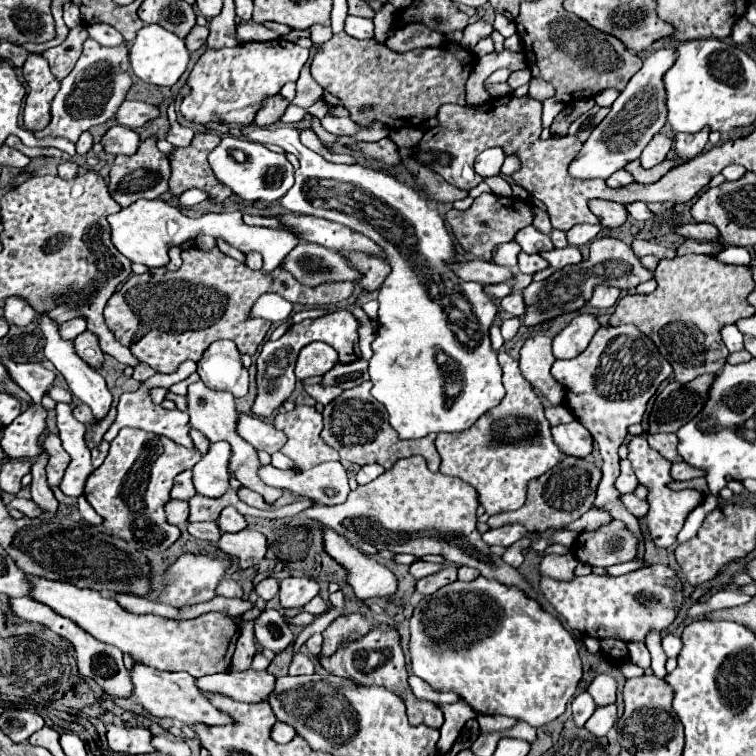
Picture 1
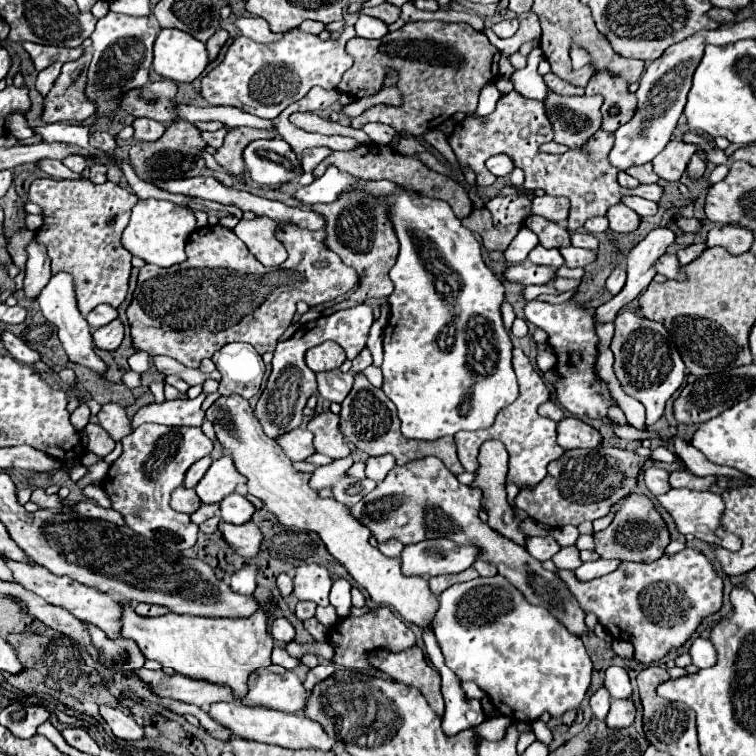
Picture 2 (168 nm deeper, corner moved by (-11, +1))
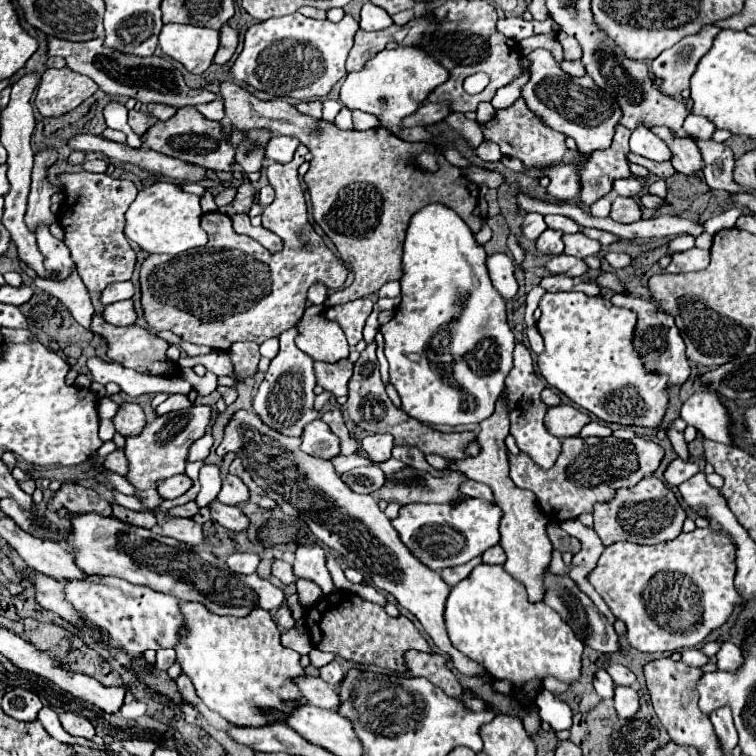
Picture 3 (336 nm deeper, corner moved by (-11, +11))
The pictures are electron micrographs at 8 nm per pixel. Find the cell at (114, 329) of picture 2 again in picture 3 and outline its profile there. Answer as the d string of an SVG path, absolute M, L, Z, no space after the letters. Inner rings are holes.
M119 300L115 304L109 304L105 306L105 312L103 312L103 318L111 324L117 324L117 326L127 326L127 324L133 324L137 320L137 312L133 308L133 300Z

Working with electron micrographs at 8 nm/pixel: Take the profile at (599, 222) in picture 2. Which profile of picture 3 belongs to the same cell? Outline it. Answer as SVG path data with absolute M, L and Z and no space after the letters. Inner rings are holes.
M611 196L599 198L591 204L591 214L593 216L609 216L609 210L611 210Z

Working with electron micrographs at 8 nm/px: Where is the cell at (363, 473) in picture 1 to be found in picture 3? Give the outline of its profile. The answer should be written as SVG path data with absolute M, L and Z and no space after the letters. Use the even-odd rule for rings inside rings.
M371 434L361 440L363 450L375 460L375 462L385 462L391 458L391 448L395 446L391 434Z

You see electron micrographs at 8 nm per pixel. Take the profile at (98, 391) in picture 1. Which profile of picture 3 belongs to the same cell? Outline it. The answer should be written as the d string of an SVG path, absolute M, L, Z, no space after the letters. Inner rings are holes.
M39 224L35 228L35 238L37 238L37 246L39 250L47 256L47 268L59 272L59 280L65 280L71 270L75 268L75 262L71 260L69 248L65 246L65 242L57 240L51 232L47 224Z

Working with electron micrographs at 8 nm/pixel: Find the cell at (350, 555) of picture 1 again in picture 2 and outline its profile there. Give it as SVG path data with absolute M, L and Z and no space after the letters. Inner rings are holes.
M239 394L221 396L217 402L213 402L211 408L205 410L205 420L213 422L217 440L227 452L231 452L237 470L247 478L249 494L261 498L265 508L273 512L281 524L293 530L317 532L331 556L339 560L353 576L353 580L369 592L373 602L393 606L395 612L417 626L431 624L431 618L439 604L437 598L431 594L427 580L419 576L405 576L401 572L399 560L387 558L377 548L373 548L369 544L371 532L363 528L363 524L355 522L355 518L349 518L351 514L347 514L345 504L335 502L333 498L319 498L319 494L309 488L311 474L293 470L291 460L283 454L283 450L279 450L279 446L275 446L275 442L263 434L261 424L247 400L243 400Z

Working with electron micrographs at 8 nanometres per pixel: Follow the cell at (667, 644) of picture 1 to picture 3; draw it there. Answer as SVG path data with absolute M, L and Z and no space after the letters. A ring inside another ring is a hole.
M723 642L721 650L717 652L717 666L725 672L735 672L743 666L743 654L741 648L731 644L731 642Z

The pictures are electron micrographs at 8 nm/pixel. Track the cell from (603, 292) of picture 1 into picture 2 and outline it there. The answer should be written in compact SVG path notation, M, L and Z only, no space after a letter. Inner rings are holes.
M615 266L615 270L607 278L607 290L611 292L611 296L615 296L623 290L623 284L625 284L625 266Z

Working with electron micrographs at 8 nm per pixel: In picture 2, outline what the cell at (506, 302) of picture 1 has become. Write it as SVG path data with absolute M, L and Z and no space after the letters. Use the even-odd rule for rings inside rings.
M531 300L531 302L525 302L523 312L531 324L543 328L549 334L549 342L557 354L555 370L559 374L559 382L555 384L555 388L557 388L559 404L577 416L583 416L583 414L591 418L605 416L607 406L615 402L609 396L607 386L593 372L595 354L597 354L597 334L593 330L593 314L577 306L573 300L557 306L541 300Z

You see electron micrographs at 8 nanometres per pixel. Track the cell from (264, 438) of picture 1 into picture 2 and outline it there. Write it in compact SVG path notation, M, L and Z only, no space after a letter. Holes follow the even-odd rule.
M299 426L299 428L295 428L295 430L287 432L287 434L279 434L279 436L275 438L275 442L281 446L281 450L283 450L293 462L305 460L309 454L315 452L313 446L311 446L311 442L313 442L311 432L305 430L305 426Z

